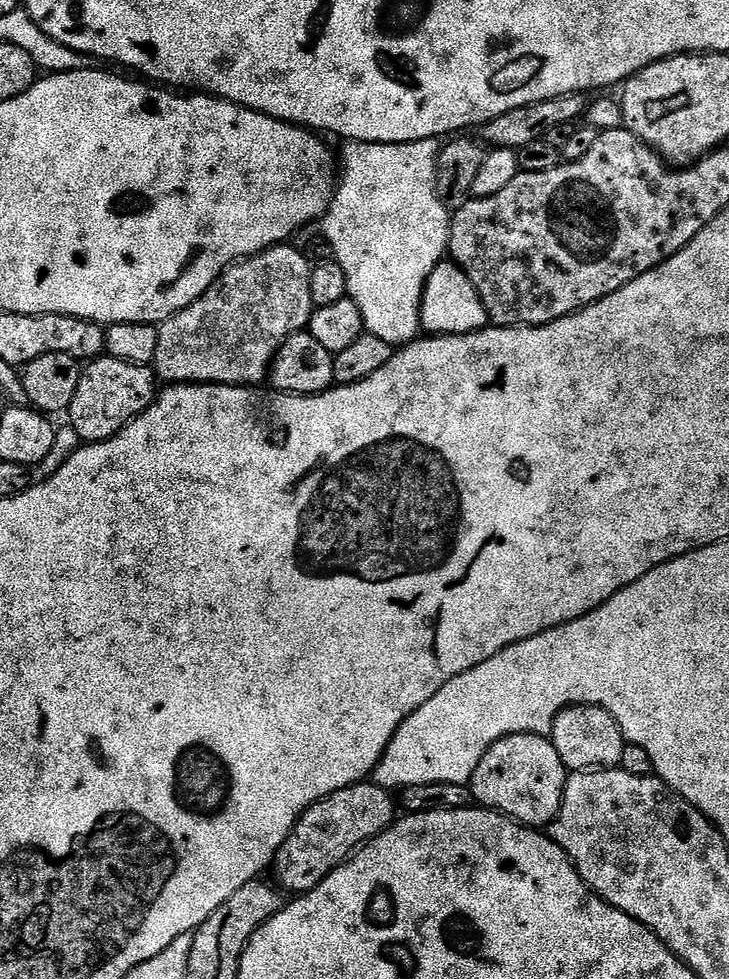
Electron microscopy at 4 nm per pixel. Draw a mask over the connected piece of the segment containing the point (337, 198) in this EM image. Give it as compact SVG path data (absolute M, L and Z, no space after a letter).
M419 140L418 142L406 142L405 144L362 144L348 142L343 145L344 153L338 156L338 187L332 198L332 204L322 217L324 224L324 236L332 247L331 255L342 266L342 274L346 274L346 286L348 287L347 299L353 300L362 310L364 330L367 335L374 338L382 338L382 342L393 346L411 344L421 335L420 303L424 297L424 287L430 278L430 274L445 259L448 252L448 235L452 229L450 209L444 205L436 193L436 159L441 150L441 145L436 140Z

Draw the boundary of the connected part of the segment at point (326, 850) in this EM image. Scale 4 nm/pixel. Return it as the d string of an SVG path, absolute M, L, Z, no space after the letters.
M375 782L352 784L349 788L343 788L326 798L322 798L301 814L300 821L292 827L286 842L282 842L282 846L278 850L274 861L274 873L276 872L277 878L275 877L275 879L278 881L279 887L288 894L312 892L338 865L343 864L353 852L367 844L368 841L373 840L380 832L386 831L397 819L397 816L398 804L393 793L387 788L380 787Z

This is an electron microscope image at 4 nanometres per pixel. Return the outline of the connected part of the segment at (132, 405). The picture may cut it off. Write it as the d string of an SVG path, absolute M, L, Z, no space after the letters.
M105 354L81 371L74 402L70 402L66 413L67 423L79 434L81 441L96 444L99 440L109 440L152 405L158 395L156 384L158 377L151 367L122 362Z

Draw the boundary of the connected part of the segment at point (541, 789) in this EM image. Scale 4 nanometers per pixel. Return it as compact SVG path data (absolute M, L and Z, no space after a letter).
M529 732L503 736L485 750L482 762L478 762L474 770L470 781L472 799L479 807L486 808L489 812L498 812L501 816L508 816L517 824L548 826L558 814L569 775L569 769L565 768L562 758L558 758L558 750L554 750L549 737L535 736Z

